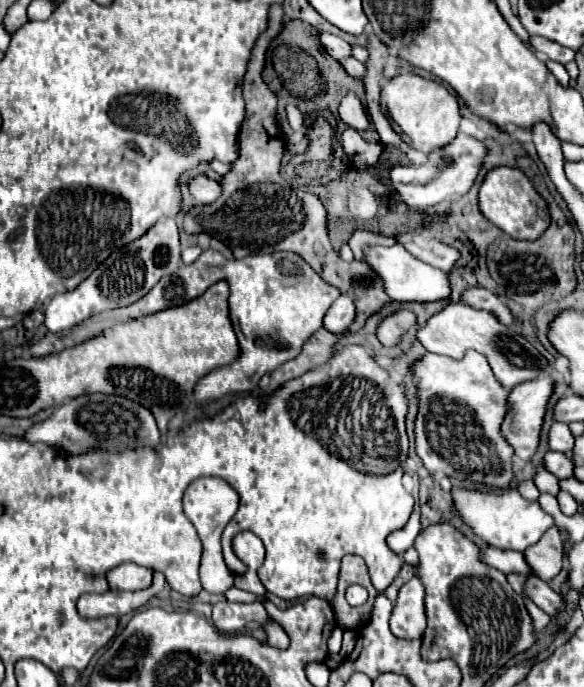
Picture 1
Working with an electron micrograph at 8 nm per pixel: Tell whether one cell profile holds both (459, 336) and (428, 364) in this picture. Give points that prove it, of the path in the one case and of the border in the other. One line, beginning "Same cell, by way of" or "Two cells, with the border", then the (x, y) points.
Two cells, with the border (427, 351), (442, 356), (449, 356), (454, 360), (461, 360), (469, 351), (479, 352), (488, 360), (488, 364), (492, 367), (498, 382), (506, 388)

